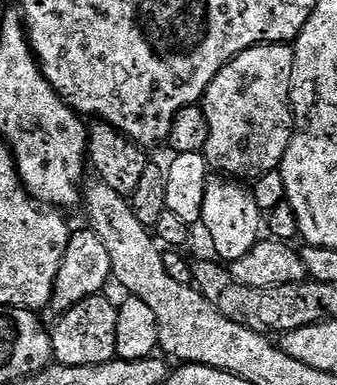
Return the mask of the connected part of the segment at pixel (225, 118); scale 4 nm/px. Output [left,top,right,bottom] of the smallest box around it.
[202,43,294,181]

